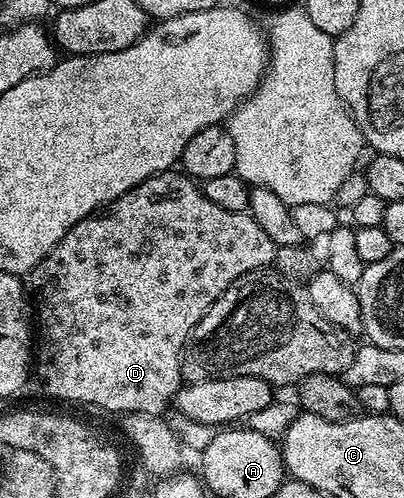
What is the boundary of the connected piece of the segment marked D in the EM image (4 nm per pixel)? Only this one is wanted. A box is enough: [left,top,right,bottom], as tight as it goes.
[30,171,278,414]

